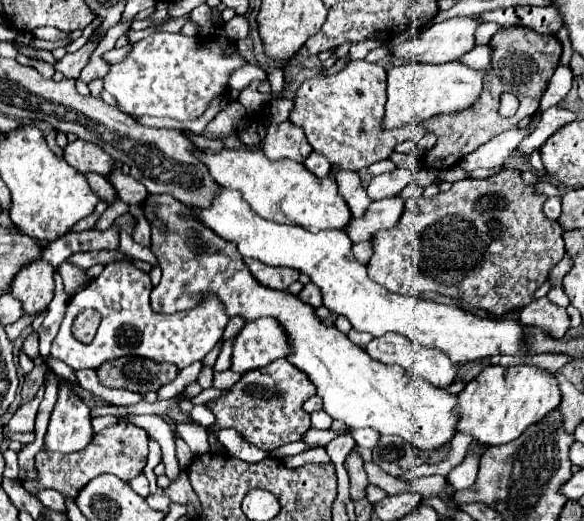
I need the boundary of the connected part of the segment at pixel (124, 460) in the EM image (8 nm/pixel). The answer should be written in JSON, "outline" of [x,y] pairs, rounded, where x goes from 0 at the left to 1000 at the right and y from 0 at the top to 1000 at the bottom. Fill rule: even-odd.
{"outline":[[[212,804],[199,820],[185,820],[161,835],[158,850],[130,869],[104,873],[99,868],[75,866],[62,873],[62,900],[68,916],[62,923],[38,923],[41,939],[51,946],[65,946],[68,939],[96,939],[110,954],[130,954],[130,946],[161,916],[175,908],[192,908],[209,923],[223,923],[240,912],[253,881],[253,831],[243,820],[233,820]]]}

